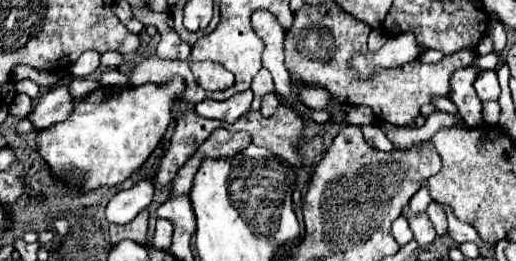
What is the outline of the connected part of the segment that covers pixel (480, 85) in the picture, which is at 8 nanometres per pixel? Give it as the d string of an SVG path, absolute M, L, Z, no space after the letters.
M481 70L479 78L475 78L475 92L477 96L485 102L485 100L497 100L499 98L499 82L497 82L497 74L495 70Z

